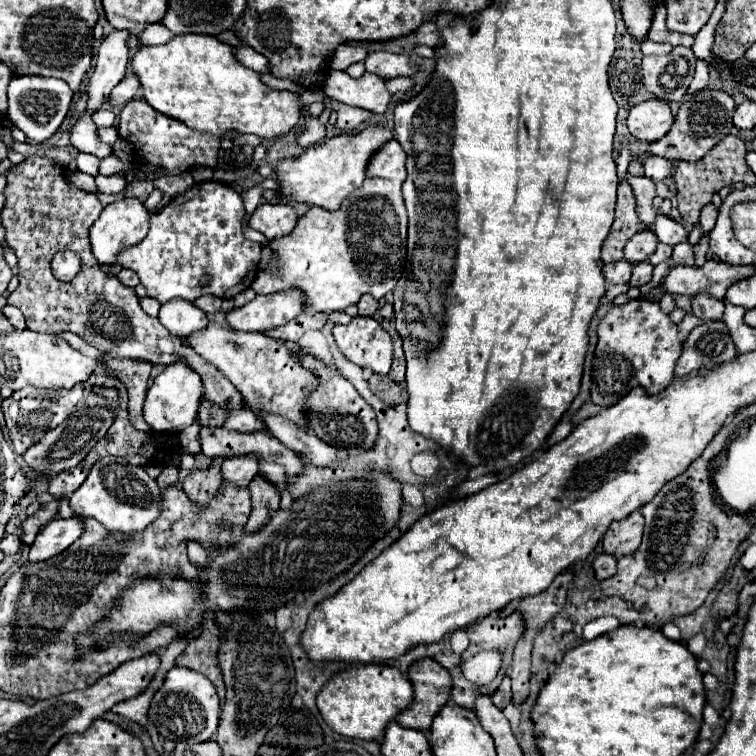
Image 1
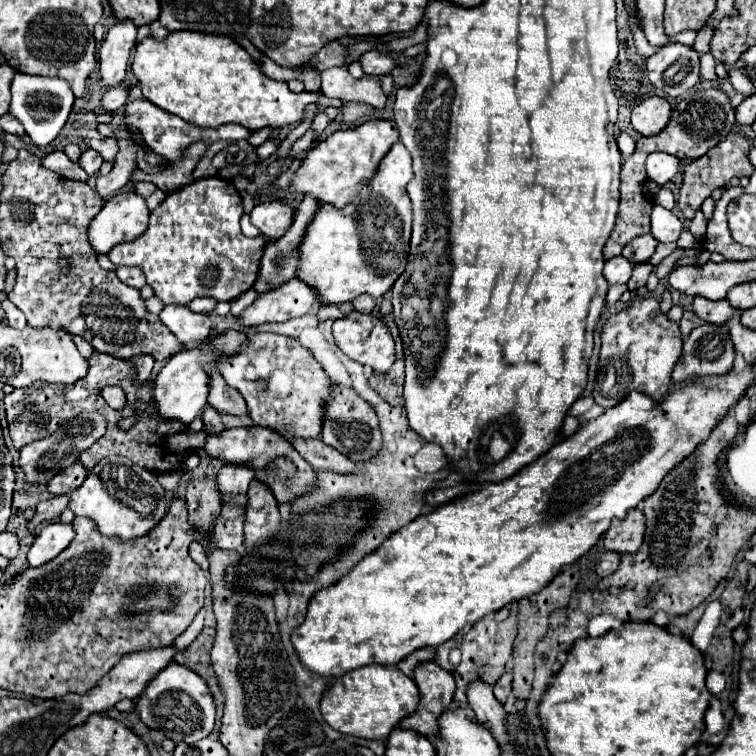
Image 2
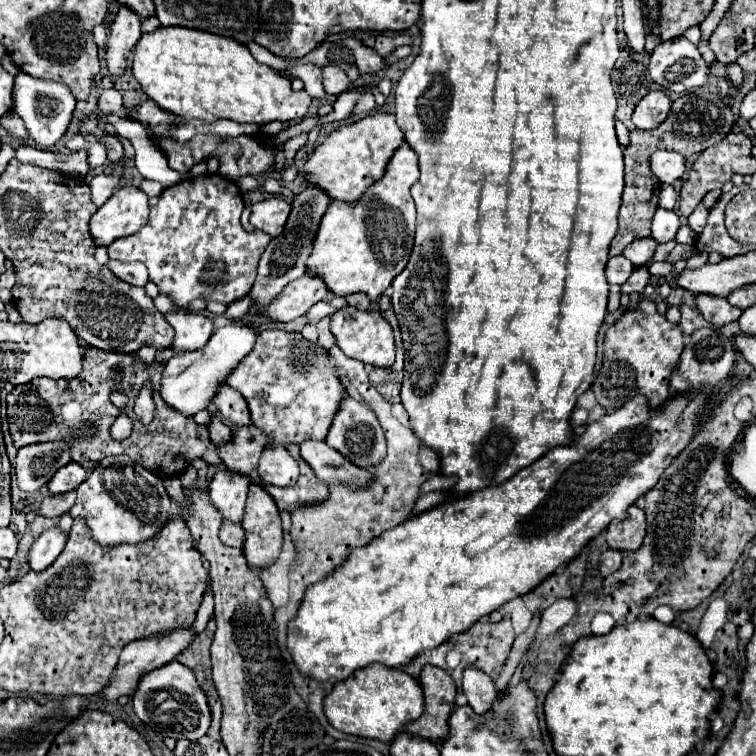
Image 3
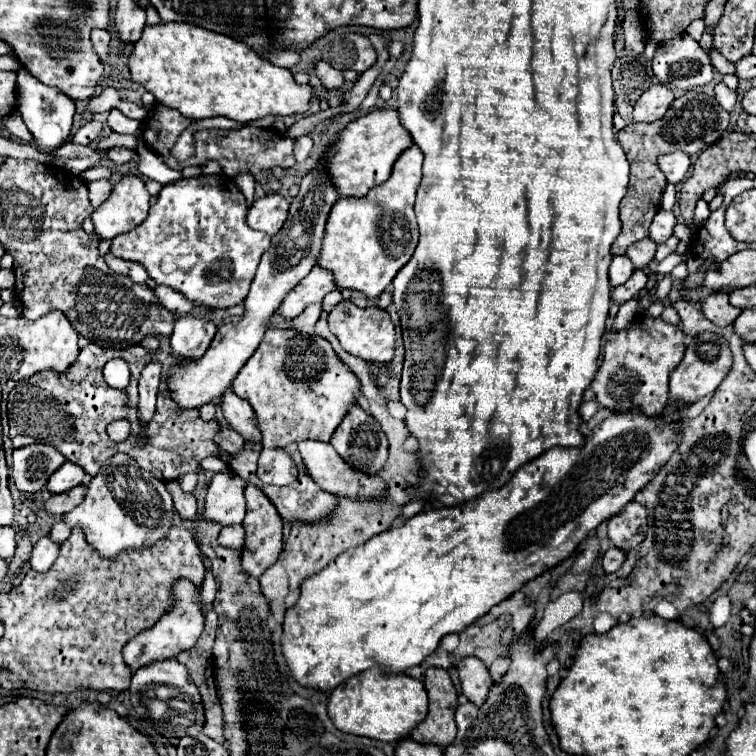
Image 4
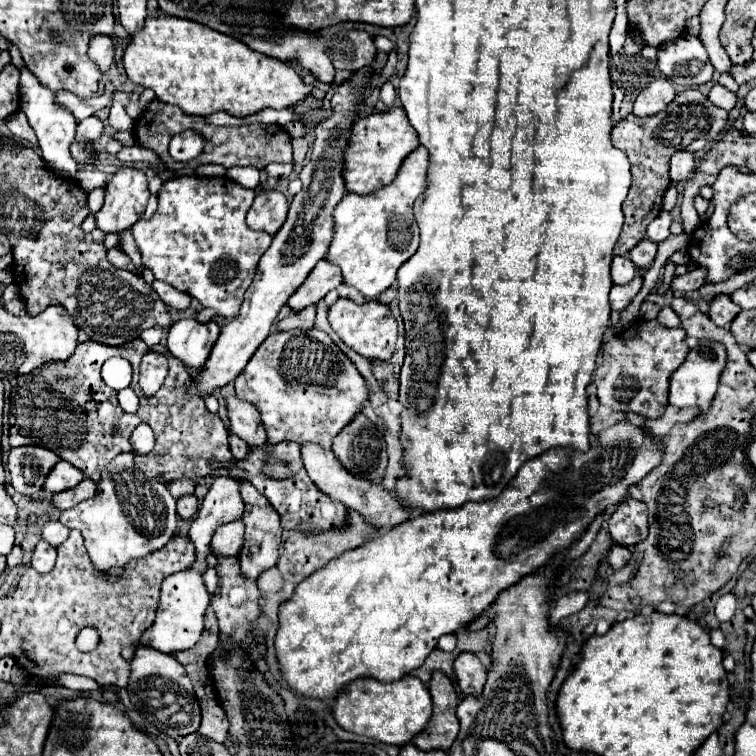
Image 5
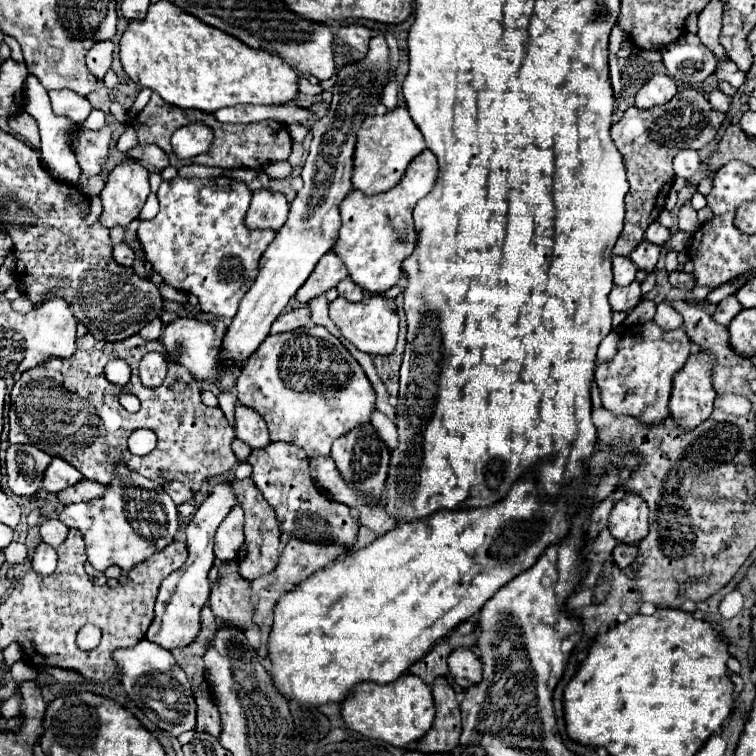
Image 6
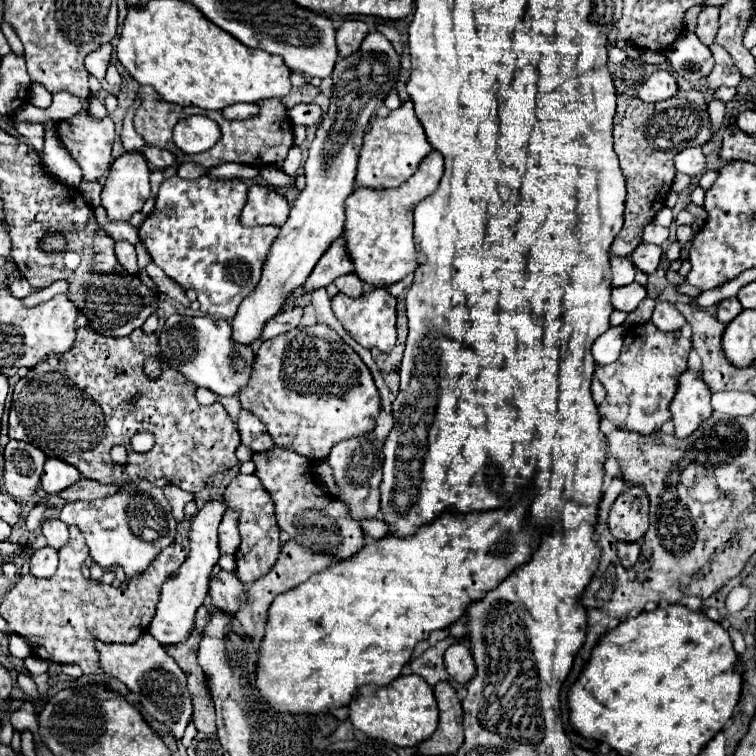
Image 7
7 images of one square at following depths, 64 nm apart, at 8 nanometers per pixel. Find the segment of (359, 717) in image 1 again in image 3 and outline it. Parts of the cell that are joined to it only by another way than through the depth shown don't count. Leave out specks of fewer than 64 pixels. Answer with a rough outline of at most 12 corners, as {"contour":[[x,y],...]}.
{"contour":[[372,664],[334,684],[328,722],[390,742],[424,694],[400,668]]}

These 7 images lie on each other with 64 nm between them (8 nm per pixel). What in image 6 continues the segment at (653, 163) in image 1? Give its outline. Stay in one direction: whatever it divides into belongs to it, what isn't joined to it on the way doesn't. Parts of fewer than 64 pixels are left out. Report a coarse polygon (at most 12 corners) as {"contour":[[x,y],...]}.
{"contour":[[692,150],[674,156],[676,178],[690,178],[700,168]]}

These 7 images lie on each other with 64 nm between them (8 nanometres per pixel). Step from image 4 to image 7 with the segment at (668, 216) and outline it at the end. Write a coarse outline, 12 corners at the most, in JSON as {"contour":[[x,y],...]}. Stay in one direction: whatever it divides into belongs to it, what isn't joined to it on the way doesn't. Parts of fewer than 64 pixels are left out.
{"contour":[[656,222],[644,228],[644,242],[662,246],[668,238],[668,228]]}

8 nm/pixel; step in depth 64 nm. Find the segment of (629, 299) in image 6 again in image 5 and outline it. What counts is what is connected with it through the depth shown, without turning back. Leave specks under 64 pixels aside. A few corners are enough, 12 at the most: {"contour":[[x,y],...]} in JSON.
{"contour":[[634,276],[624,286],[612,286],[612,310],[624,310],[640,292],[642,276]]}

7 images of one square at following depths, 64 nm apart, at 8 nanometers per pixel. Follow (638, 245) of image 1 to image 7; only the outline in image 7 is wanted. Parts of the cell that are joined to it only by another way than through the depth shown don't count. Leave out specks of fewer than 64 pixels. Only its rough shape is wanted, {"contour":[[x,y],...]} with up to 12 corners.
{"contour":[[642,242],[630,256],[638,270],[654,274],[660,246]]}

